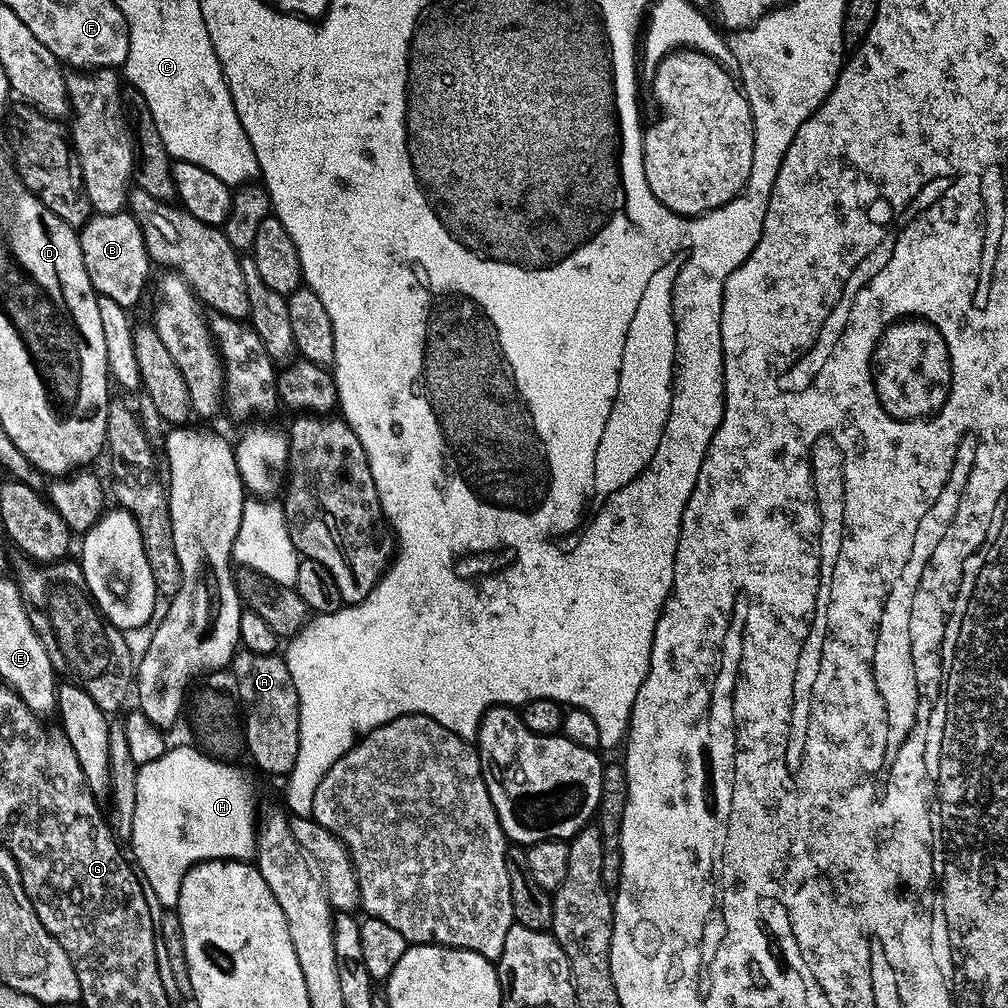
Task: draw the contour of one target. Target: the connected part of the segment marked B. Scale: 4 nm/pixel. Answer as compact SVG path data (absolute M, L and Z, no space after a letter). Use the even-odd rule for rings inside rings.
M131 211L114 214L93 214L78 229L80 249L86 266L86 274L97 296L111 298L118 306L132 310L140 300L144 287L148 284L150 261L144 235L139 222L132 217Z

